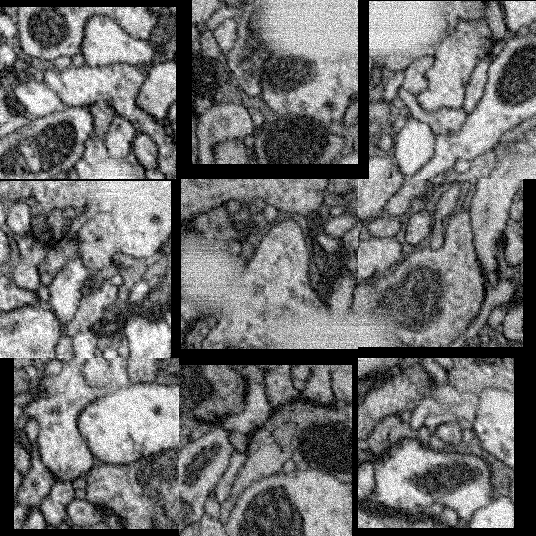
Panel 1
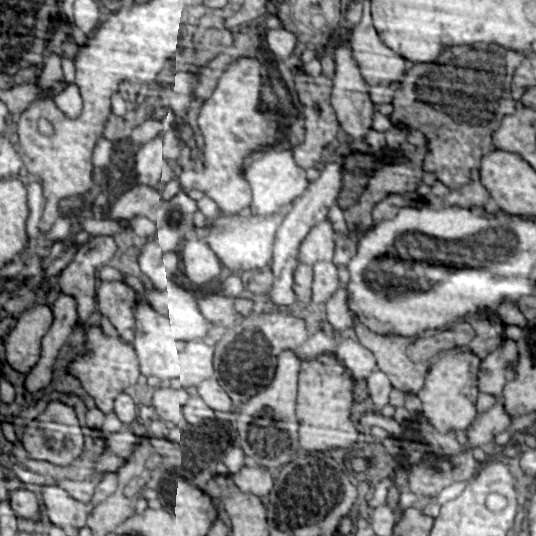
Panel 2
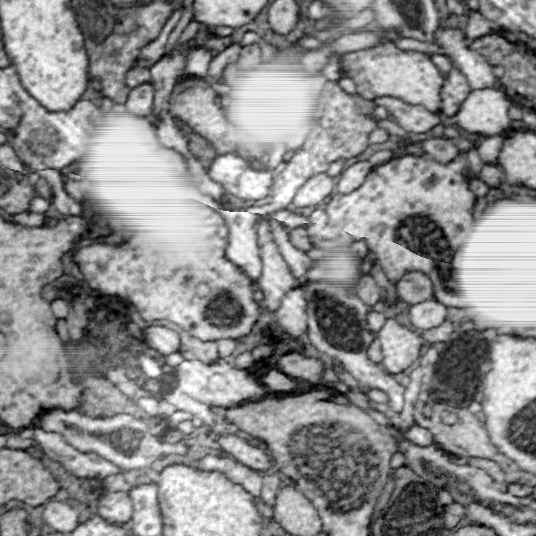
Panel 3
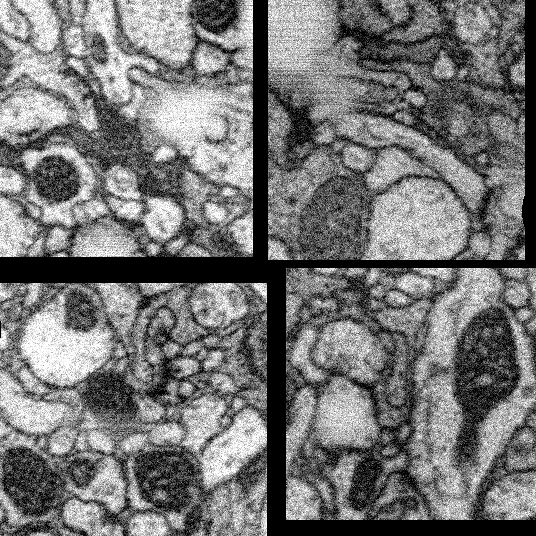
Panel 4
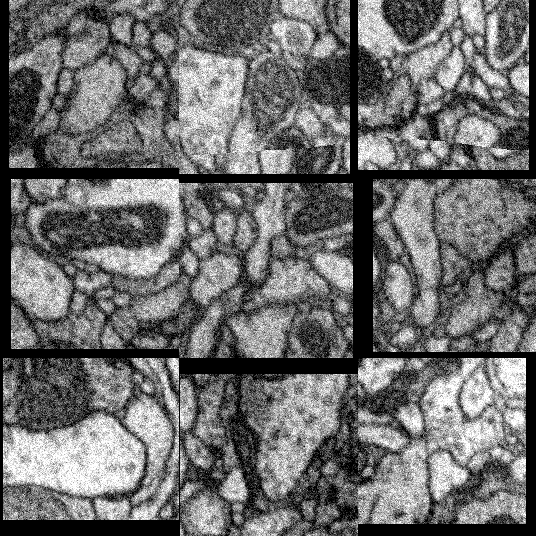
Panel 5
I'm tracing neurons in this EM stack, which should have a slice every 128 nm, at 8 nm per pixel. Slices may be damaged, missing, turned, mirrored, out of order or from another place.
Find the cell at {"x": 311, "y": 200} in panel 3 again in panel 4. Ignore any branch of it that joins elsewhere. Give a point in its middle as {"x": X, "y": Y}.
{"x": 514, "y": 294}

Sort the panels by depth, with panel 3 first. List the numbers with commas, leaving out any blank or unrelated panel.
3, 1, 5, 2, 4

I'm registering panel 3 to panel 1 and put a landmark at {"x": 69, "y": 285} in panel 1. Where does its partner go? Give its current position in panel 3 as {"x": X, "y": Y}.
{"x": 131, "y": 470}

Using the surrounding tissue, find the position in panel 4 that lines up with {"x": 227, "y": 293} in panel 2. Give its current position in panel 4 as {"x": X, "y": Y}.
{"x": 244, "y": 495}

